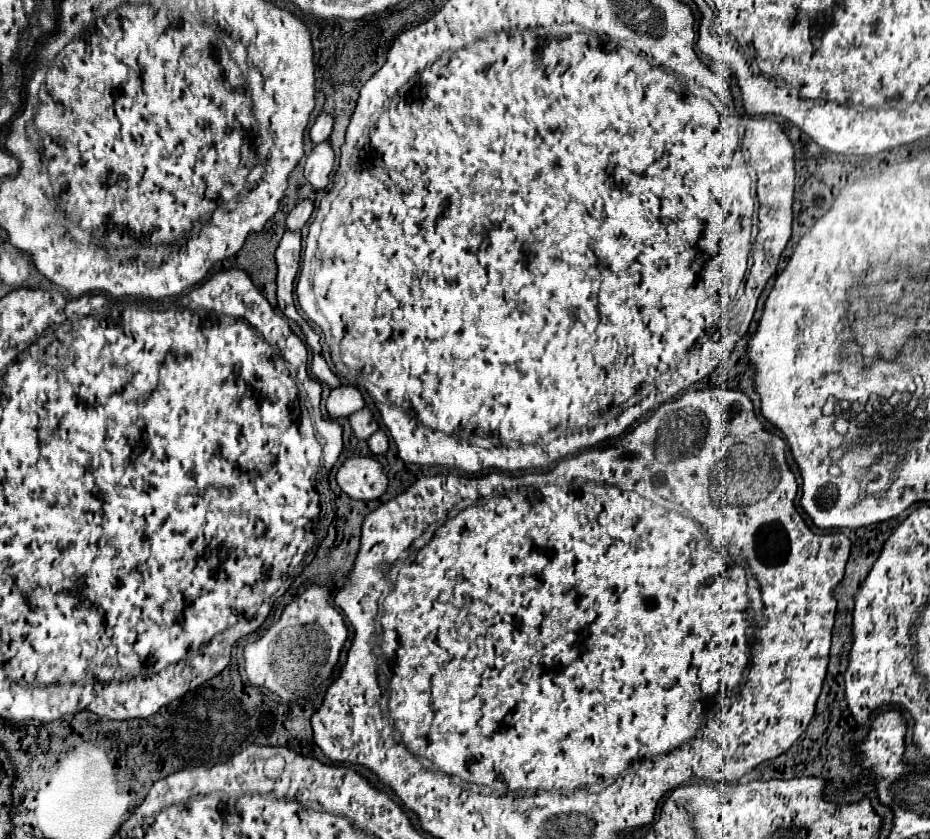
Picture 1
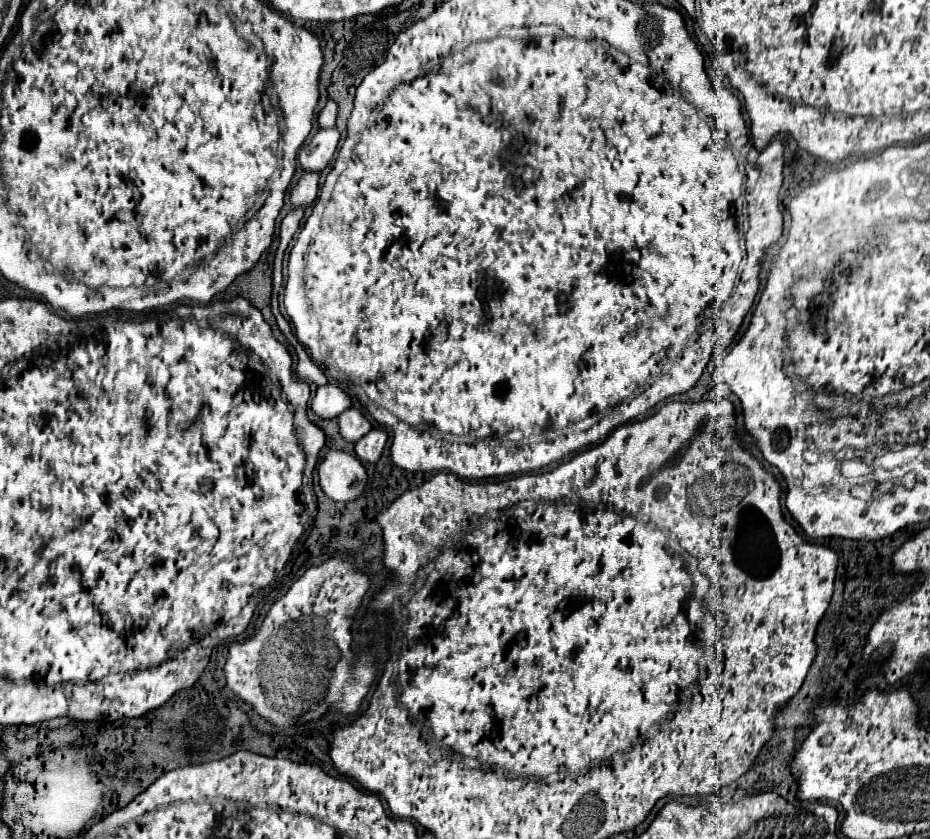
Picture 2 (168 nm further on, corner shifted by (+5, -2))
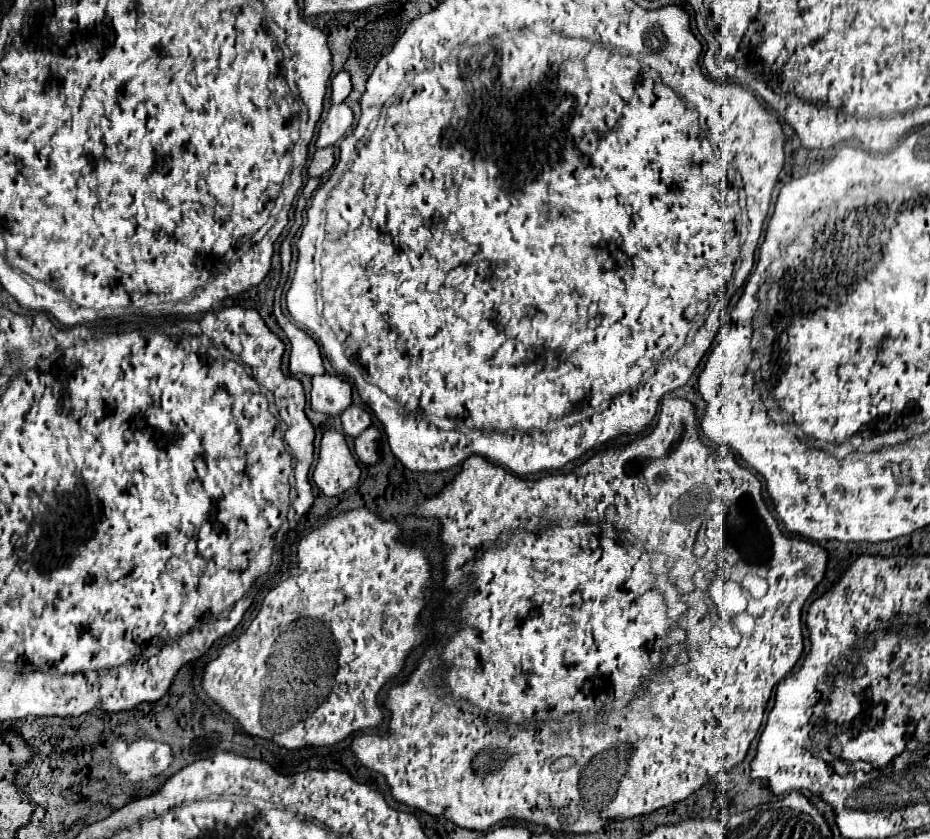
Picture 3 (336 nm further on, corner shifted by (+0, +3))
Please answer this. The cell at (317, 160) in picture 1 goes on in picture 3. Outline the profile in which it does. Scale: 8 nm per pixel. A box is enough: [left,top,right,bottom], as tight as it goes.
[316,102,354,148]

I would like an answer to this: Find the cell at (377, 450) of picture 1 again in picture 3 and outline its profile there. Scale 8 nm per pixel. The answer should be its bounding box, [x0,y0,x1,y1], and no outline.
[354,426,380,466]

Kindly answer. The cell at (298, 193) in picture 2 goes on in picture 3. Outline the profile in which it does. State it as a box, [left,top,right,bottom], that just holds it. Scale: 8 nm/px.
[308,148,334,176]

